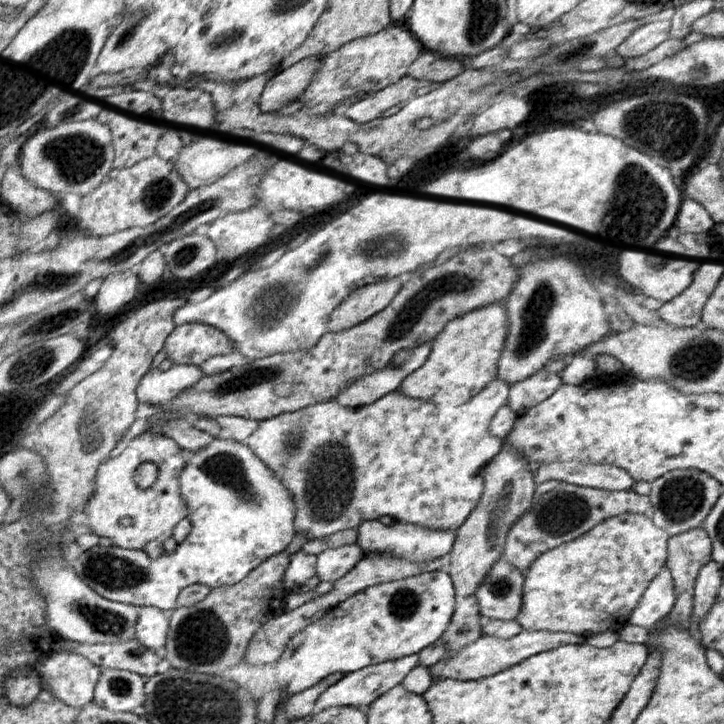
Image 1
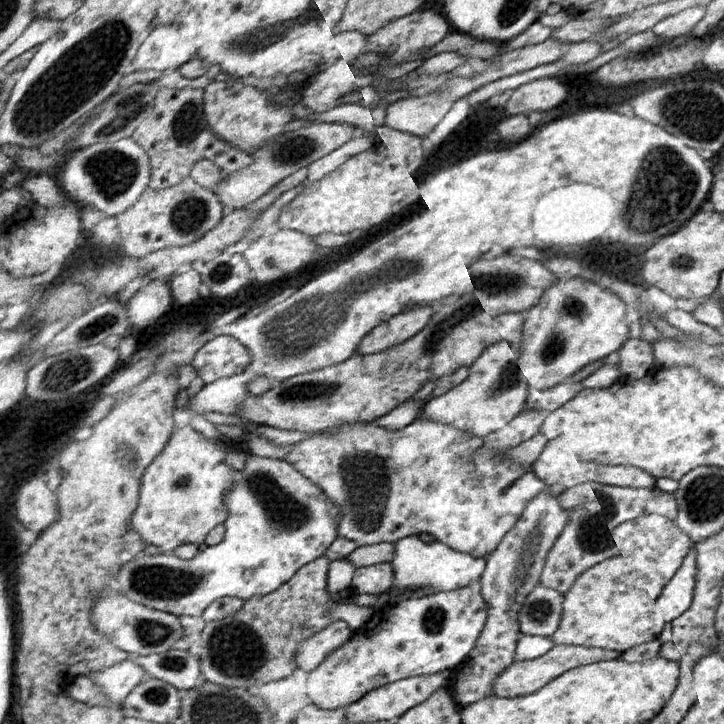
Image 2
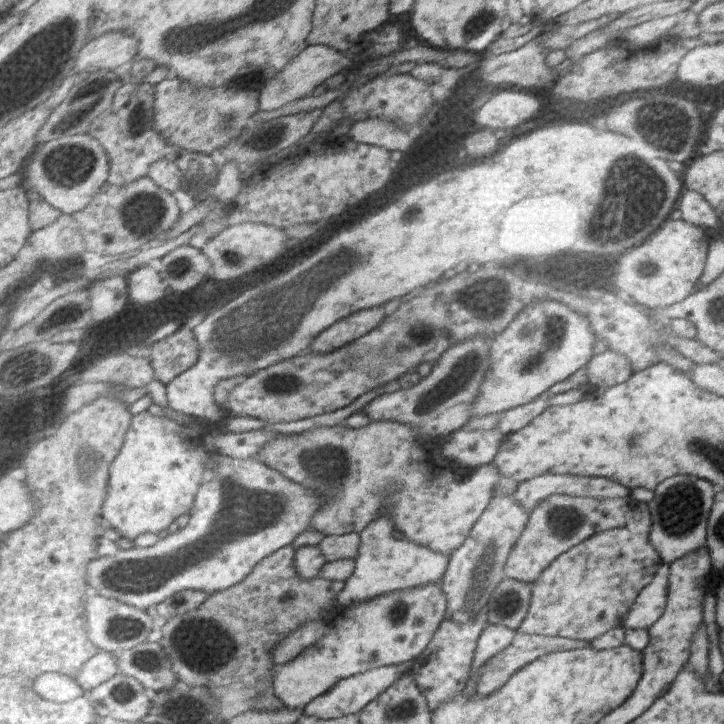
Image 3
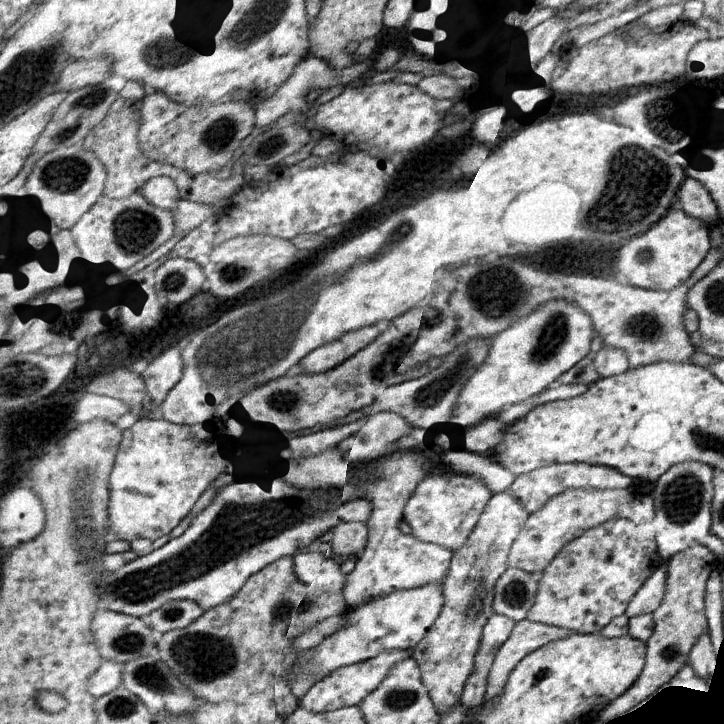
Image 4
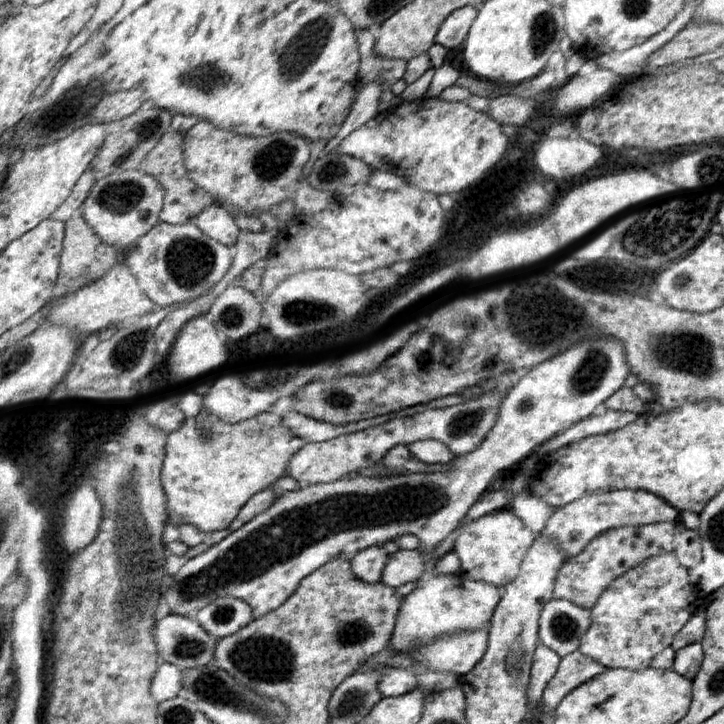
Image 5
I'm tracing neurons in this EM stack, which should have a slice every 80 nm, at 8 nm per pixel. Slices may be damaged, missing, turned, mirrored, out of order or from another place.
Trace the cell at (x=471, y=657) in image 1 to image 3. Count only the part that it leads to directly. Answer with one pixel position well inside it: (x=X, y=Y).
(x=497, y=673)

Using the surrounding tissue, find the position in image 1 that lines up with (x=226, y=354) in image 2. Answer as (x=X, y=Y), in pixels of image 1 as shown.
(x=189, y=341)

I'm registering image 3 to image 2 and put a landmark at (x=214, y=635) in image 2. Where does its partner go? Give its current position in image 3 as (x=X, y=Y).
(x=178, y=629)

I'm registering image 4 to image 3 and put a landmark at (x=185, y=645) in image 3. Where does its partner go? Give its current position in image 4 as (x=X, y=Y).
(x=181, y=657)

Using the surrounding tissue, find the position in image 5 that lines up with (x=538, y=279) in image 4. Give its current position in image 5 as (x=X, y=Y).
(x=578, y=296)

